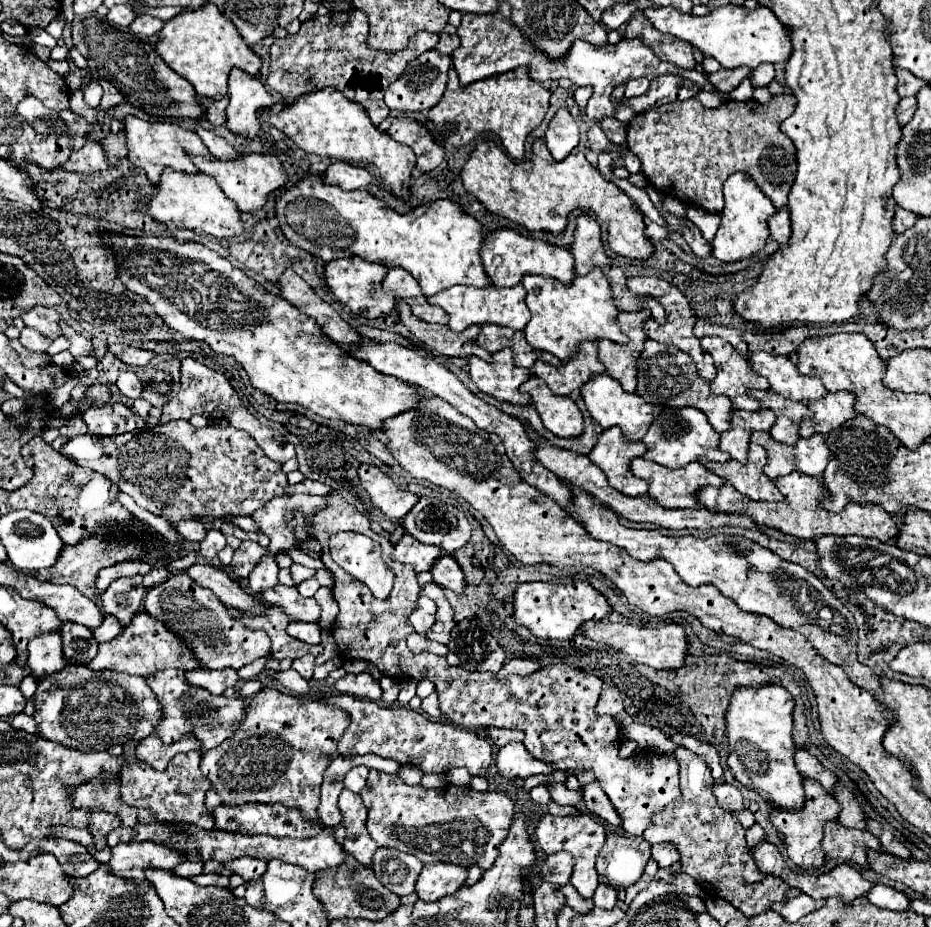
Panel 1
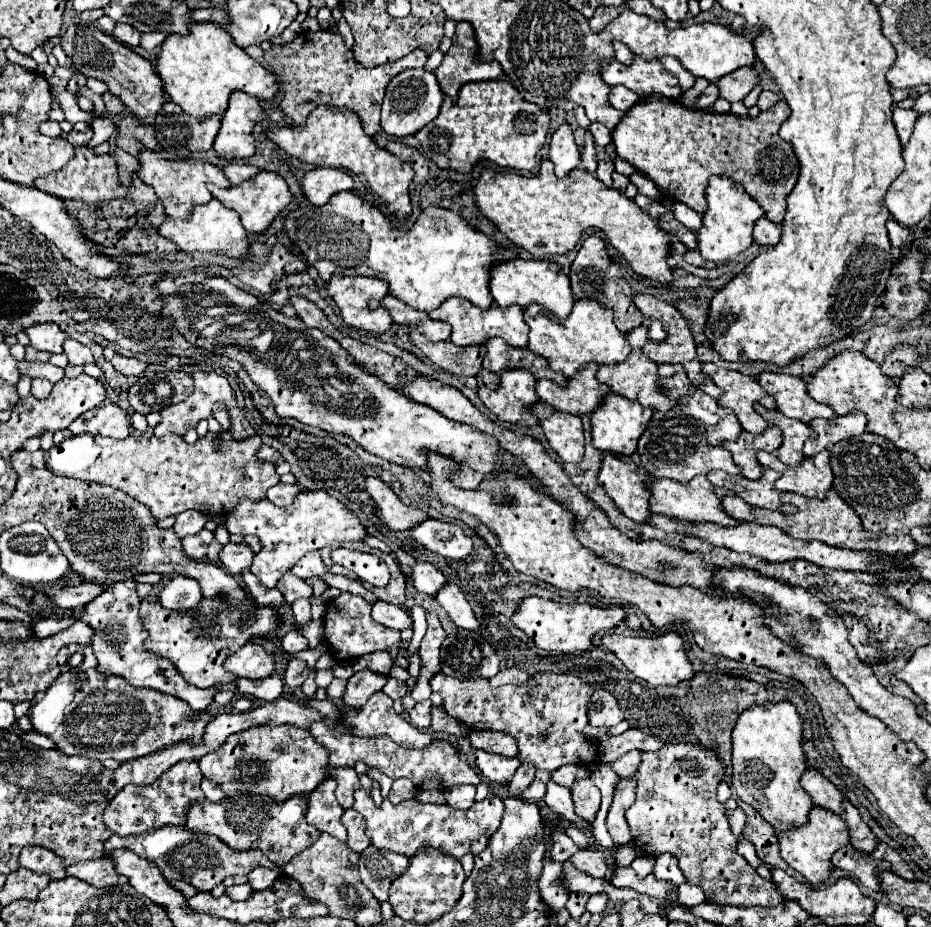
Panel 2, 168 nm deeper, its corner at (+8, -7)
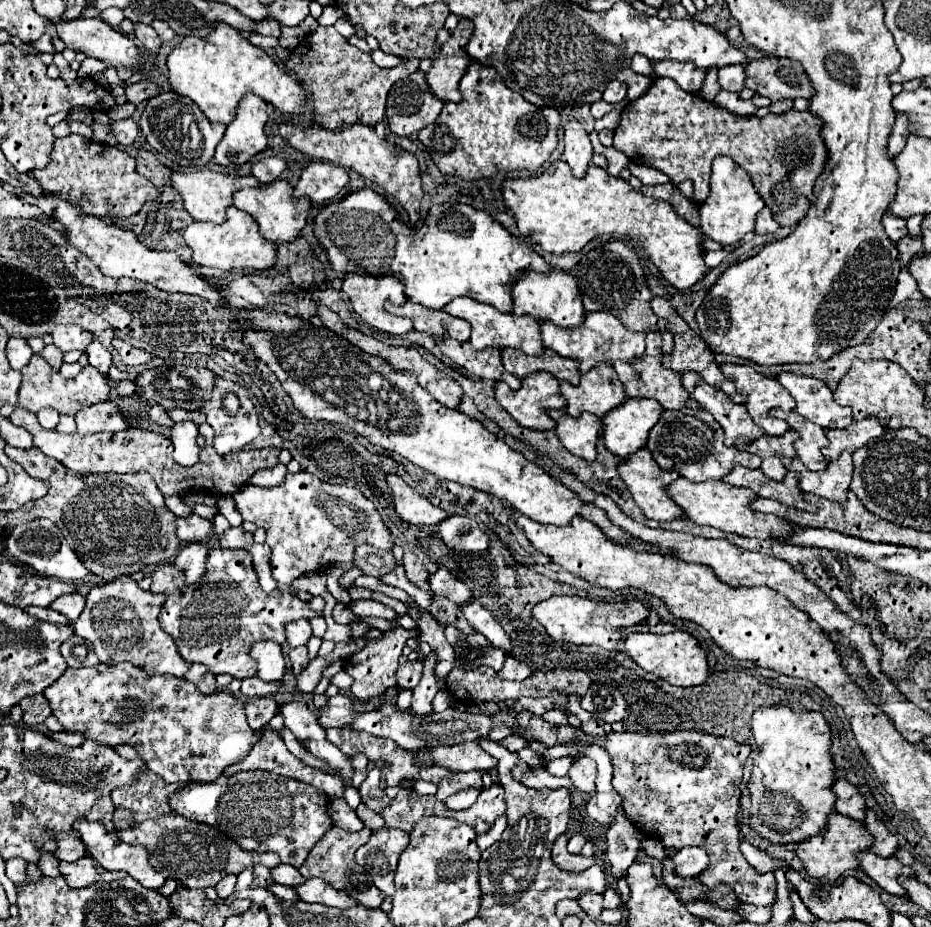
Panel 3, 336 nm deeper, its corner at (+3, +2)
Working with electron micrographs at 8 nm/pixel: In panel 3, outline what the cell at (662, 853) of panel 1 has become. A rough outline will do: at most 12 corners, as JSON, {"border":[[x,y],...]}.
{"border":[[684,847],[674,857],[678,875],[698,877],[710,861],[704,849]]}

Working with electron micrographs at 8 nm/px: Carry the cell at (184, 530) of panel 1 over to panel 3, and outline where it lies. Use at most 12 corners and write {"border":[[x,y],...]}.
{"border":[[166,497],[168,509],[186,517],[192,509],[182,501],[182,497]]}

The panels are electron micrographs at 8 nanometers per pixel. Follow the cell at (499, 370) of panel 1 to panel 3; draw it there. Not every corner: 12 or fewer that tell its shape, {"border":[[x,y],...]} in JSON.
{"border":[[546,371],[512,391],[496,383],[496,399],[520,427],[550,431],[548,409],[566,409],[558,379]]}

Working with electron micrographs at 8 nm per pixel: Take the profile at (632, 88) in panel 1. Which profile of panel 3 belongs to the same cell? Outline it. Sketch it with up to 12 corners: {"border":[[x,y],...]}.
{"border":[[618,79],[610,81],[602,99],[618,103],[626,97],[626,85]]}

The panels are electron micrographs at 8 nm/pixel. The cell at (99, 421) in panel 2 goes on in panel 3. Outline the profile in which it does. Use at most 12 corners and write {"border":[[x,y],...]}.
{"border":[[114,401],[88,405],[76,413],[80,435],[116,433],[128,423]]}

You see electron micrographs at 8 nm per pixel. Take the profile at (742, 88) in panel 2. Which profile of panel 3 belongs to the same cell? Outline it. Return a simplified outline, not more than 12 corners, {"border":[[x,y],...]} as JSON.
{"border":[[762,57],[746,87],[772,99],[812,99],[800,63]]}

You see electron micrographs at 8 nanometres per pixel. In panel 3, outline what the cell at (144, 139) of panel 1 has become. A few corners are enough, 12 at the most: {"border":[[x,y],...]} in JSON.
{"border":[[210,169],[172,173],[186,211],[196,221],[224,223],[248,177]]}

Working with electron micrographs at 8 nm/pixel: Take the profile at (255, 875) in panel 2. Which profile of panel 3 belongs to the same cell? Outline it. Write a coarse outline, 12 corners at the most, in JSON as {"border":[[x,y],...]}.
{"border":[[278,865],[272,879],[280,885],[298,887],[306,881],[296,867]]}

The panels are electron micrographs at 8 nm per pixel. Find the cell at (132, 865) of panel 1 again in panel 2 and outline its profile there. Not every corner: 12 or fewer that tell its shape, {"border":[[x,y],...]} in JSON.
{"border":[[109,856],[69,866],[69,876],[97,888],[125,878]]}

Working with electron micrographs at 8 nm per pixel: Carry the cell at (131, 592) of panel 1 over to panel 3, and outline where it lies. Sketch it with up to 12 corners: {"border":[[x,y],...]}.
{"border":[[130,577],[96,585],[74,623],[106,665],[130,661],[216,691],[162,631],[166,595]]}

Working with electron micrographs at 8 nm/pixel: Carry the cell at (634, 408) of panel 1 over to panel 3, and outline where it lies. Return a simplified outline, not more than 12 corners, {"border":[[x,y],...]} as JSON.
{"border":[[628,399],[604,417],[604,445],[626,461],[648,441],[662,407]]}

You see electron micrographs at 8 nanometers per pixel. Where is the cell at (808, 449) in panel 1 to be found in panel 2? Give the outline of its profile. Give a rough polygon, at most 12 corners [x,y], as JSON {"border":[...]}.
{"border":[[759,450],[757,460],[781,472],[775,488],[809,498],[825,498],[833,474],[829,452],[803,458],[799,466],[781,464]]}

